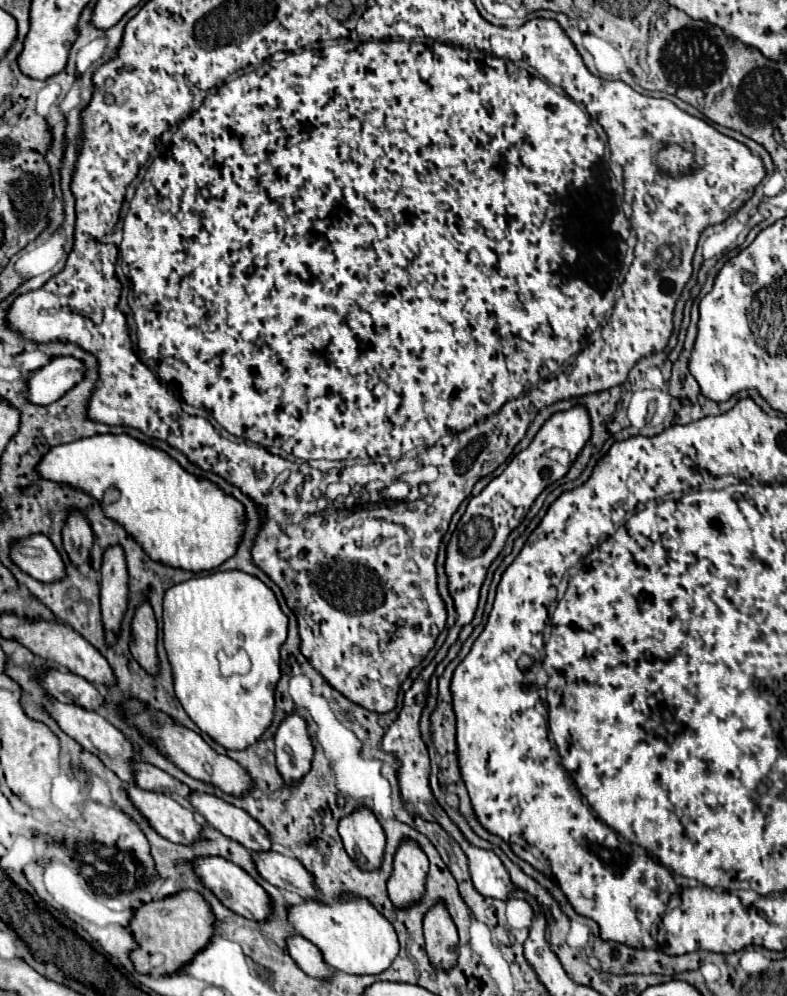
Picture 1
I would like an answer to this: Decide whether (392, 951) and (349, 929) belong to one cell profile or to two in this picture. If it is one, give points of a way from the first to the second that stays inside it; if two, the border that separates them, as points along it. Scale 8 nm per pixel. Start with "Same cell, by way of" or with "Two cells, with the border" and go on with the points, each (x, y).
Same cell, by way of (390, 948)

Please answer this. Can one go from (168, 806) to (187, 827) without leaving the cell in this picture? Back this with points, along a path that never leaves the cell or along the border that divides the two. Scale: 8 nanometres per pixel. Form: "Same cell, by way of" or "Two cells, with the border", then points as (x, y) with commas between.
Same cell, by way of (182, 814)

